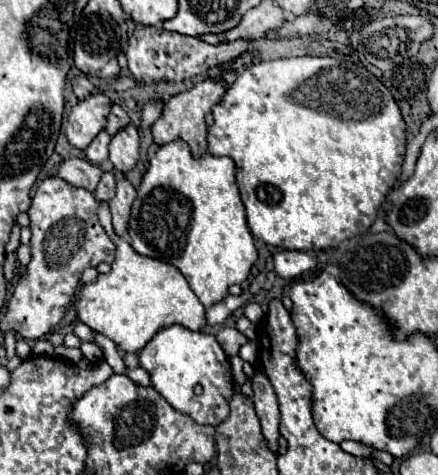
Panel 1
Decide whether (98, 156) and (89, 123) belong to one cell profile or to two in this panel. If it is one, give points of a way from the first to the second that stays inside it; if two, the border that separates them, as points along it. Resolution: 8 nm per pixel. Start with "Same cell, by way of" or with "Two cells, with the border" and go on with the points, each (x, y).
Two cells, with the border (82, 152), (91, 144), (91, 141), (93, 141), (93, 139), (95, 139), (95, 137), (97, 137), (99, 133), (101, 133), (101, 131), (105, 130)

